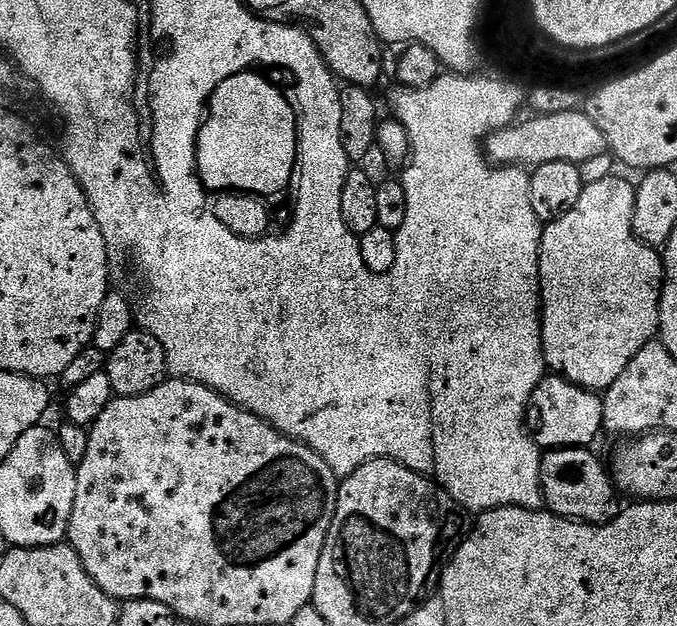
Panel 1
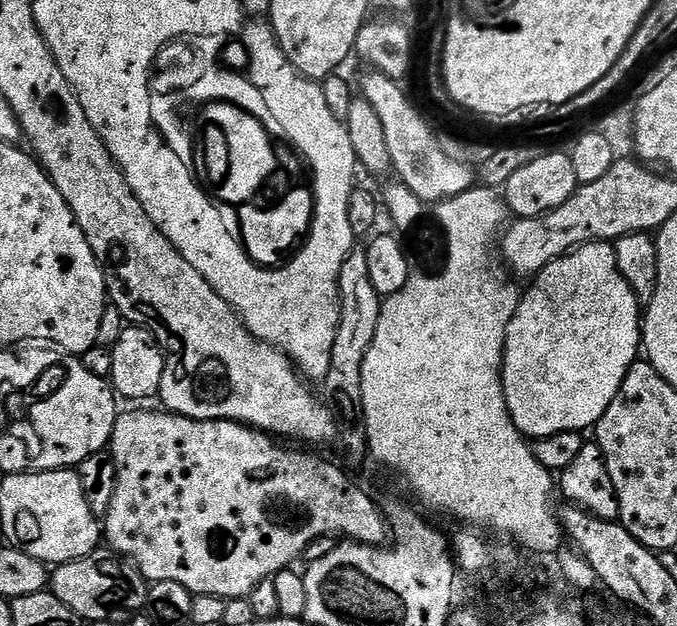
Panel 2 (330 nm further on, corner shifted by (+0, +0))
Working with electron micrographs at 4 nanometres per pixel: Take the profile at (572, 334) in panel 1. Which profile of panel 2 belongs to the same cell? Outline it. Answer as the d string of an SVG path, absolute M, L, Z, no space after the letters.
M597 242L595 244L582 244L579 248L573 248L572 251L567 252L564 256L559 256L554 262L550 262L544 269L534 277L532 284L521 295L520 305L514 314L514 318L510 322L510 330L506 330L506 346L504 347L504 397L506 398L506 406L510 410L510 418L514 418L514 426L518 426L518 430L529 441L535 442L542 438L550 438L550 434L562 434L563 432L578 432L583 433L584 428L588 430L595 429L596 423L602 418L602 414L606 414L606 410L610 406L610 402L614 402L614 398L618 394L618 390L622 390L622 382L626 378L626 374L630 370L630 366L635 364L642 352L642 305L640 299L634 294L634 290L630 286L630 282L626 282L626 278L622 278L622 274L618 270L618 258L616 257L615 247L608 242Z

